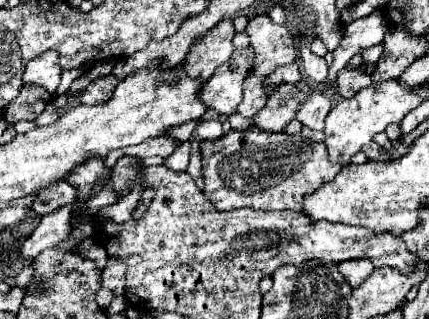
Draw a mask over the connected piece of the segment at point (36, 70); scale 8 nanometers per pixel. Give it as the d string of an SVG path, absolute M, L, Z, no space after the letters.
M47 51L37 59L31 59L23 71L23 85L41 85L51 95L55 93L61 79L59 55L55 51Z

